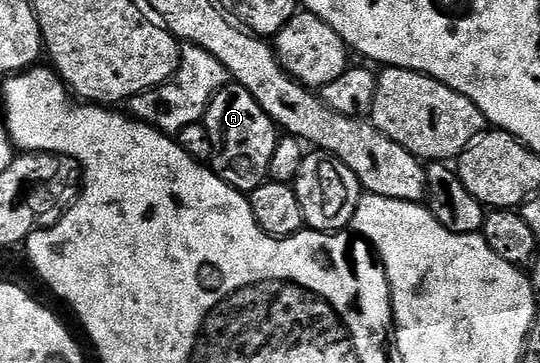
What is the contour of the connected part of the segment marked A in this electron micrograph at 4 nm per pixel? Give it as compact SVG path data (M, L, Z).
M230 82L211 101L203 124L210 135L213 150L211 166L221 180L239 192L251 193L269 179L269 166L271 156L275 154L279 128L271 116L263 113L259 101L255 101L247 89Z

